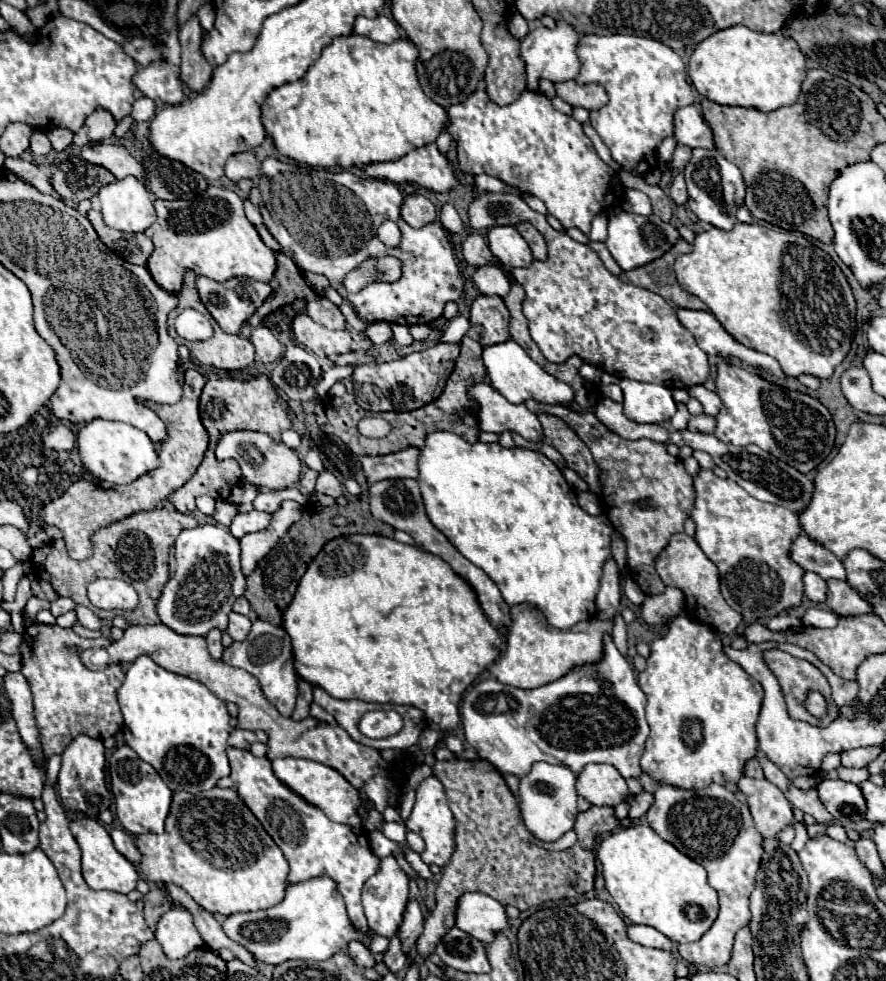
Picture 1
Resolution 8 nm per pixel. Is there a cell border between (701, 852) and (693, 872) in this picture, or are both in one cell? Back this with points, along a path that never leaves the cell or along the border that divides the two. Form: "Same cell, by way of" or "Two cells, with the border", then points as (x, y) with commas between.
Two cells, with the border (664, 840), (673, 844), (682, 854), (690, 857), (690, 860), (698, 862), (698, 864), (701, 864), (706, 869), (708, 884), (718, 893), (719, 903)

